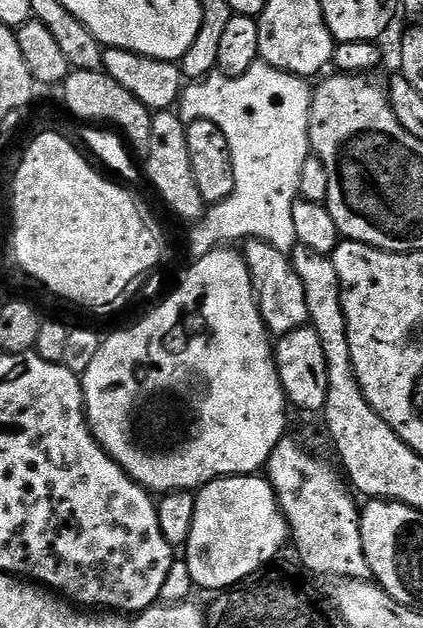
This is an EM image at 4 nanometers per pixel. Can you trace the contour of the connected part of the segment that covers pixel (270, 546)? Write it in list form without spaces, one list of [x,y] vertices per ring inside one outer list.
[[[265,475],[219,476],[211,484],[197,489],[196,495],[196,518],[192,518],[192,534],[188,534],[188,542],[184,545],[184,559],[188,571],[192,573],[195,589],[229,590],[247,580],[259,568],[279,559],[278,551],[288,544],[290,525],[286,523],[274,487]]]

